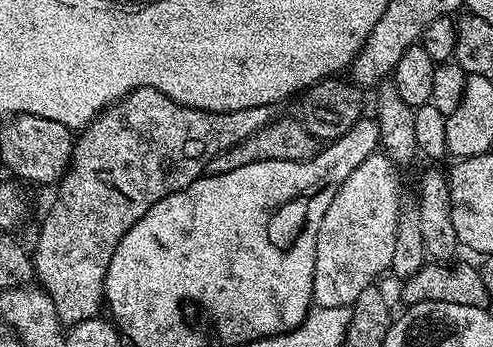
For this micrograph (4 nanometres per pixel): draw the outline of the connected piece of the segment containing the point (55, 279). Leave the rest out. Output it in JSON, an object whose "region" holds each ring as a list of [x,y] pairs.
{"region":[[[135,88],[132,92],[128,92],[122,100],[112,104],[109,108],[103,109],[86,128],[78,133],[75,149],[71,155],[71,165],[68,166],[63,179],[59,181],[54,189],[54,192],[56,191],[55,201],[52,202],[51,209],[48,210],[47,217],[44,218],[43,225],[39,228],[39,241],[36,242],[35,248],[33,247],[35,280],[38,287],[42,288],[53,302],[53,306],[59,315],[59,321],[64,326],[70,326],[82,320],[94,320],[104,311],[105,297],[103,287],[105,286],[105,274],[109,270],[109,262],[113,258],[113,250],[117,250],[121,238],[125,238],[125,234],[129,234],[129,230],[133,230],[135,223],[141,218],[145,218],[145,214],[149,214],[149,210],[157,202],[161,202],[161,198],[165,198],[169,194],[189,186],[197,177],[204,175],[207,164],[218,152],[227,152],[233,146],[240,144],[245,138],[257,134],[257,130],[261,130],[265,125],[271,123],[273,119],[273,113],[271,112],[273,112],[273,108],[270,104],[253,106],[249,110],[206,112],[205,110],[197,110],[196,108],[179,104],[173,98],[161,94],[161,90],[156,88]]]}

